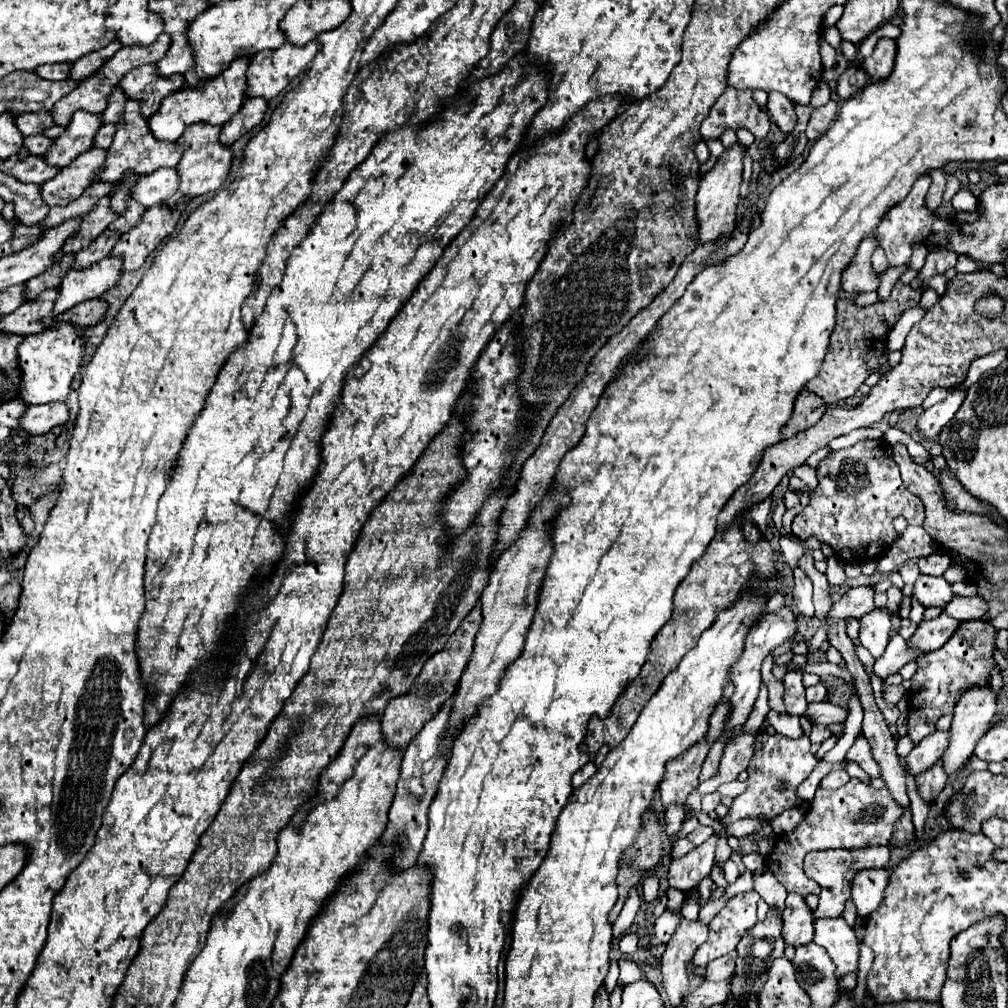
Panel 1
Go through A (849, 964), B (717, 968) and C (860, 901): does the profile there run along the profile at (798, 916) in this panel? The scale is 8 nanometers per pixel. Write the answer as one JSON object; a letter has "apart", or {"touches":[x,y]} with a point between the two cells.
{"A":{"touches":[813,929]},"B":"apart","C":"apart"}

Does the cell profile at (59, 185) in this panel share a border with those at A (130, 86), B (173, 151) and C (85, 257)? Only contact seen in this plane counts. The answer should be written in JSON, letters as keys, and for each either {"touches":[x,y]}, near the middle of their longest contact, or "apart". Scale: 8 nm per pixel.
{"A":"apart","B":{"touches":[102,166]},"C":"apart"}

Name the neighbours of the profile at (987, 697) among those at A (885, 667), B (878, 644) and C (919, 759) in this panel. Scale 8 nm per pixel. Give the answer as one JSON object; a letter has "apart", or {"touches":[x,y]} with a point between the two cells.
{"A":"apart","B":"apart","C":{"touches":[948,744]}}

